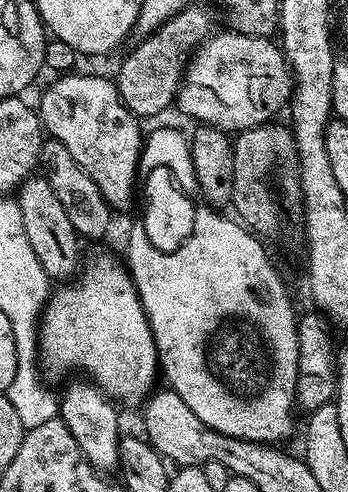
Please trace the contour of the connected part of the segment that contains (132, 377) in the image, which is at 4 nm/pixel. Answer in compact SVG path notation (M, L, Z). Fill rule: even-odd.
M100 257L86 269L71 283L61 284L44 304L38 334L39 364L49 378L81 369L85 373L81 374L105 397L128 407L139 406L153 392L152 384L156 377L158 381L160 368L148 316L131 275L121 262L119 265Z

